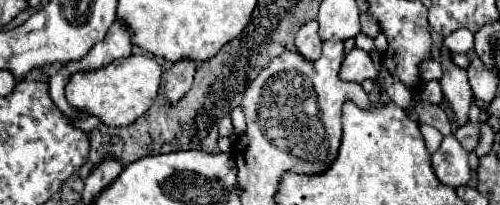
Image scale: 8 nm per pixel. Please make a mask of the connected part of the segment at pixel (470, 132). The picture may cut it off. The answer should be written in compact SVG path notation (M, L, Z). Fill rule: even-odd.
M473 103L471 105L471 111L469 111L469 121L467 125L459 127L453 135L457 137L457 141L467 149L467 151L473 151L477 147L477 141L479 141L479 107Z

